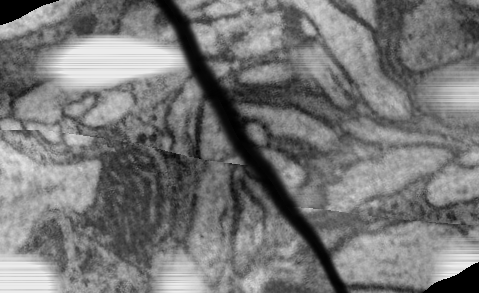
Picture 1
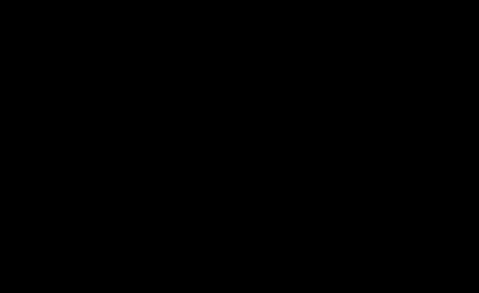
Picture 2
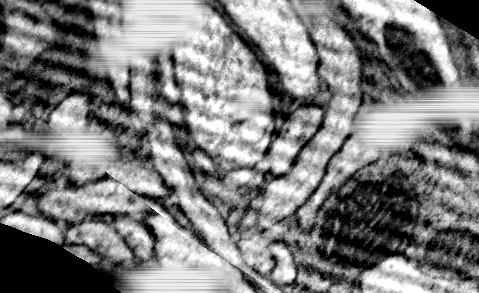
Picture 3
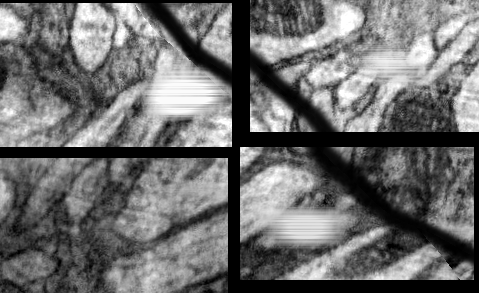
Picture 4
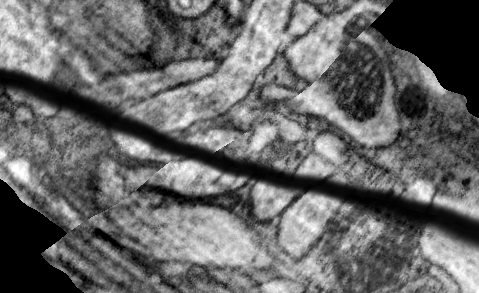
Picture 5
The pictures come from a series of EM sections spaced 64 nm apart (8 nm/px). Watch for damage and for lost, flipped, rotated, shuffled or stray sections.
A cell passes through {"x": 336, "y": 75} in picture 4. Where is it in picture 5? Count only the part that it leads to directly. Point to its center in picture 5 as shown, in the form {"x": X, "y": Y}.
{"x": 330, "y": 147}

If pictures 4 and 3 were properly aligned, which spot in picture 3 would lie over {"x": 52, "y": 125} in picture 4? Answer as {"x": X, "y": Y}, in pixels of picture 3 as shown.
{"x": 73, "y": 43}

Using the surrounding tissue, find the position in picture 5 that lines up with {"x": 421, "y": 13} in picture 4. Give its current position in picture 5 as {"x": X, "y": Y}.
{"x": 438, "y": 169}

